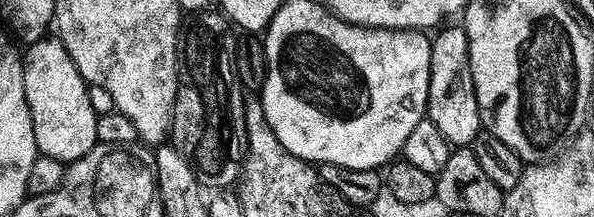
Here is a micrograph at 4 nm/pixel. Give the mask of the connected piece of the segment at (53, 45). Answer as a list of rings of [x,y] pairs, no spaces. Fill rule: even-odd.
[[[45,36],[27,47],[23,55],[26,104],[34,124],[36,149],[43,157],[65,164],[78,161],[97,144],[96,119],[98,115],[90,104],[89,85],[78,72],[70,52],[59,37]]]

